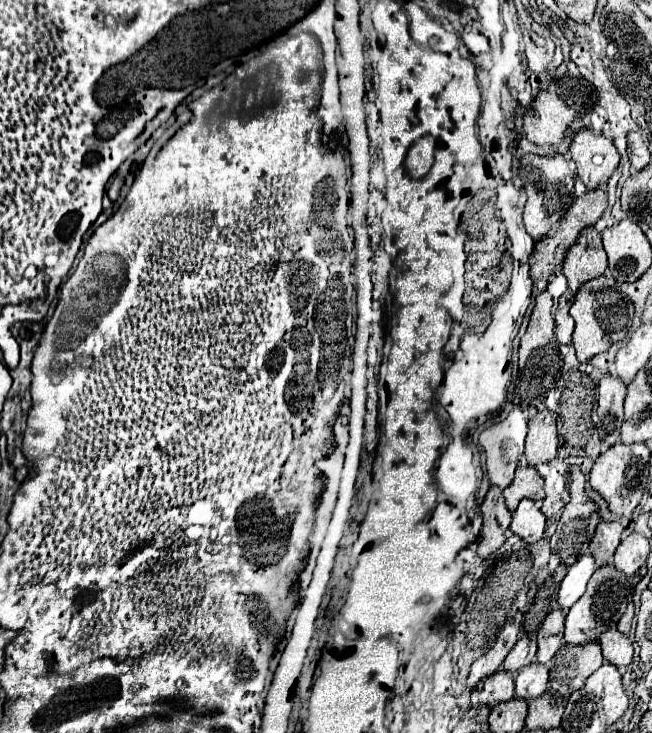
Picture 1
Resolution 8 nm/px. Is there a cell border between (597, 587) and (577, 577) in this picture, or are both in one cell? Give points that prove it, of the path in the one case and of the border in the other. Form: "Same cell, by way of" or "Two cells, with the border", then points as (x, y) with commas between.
Two cells, with the border (566, 614), (583, 596), (587, 583), (598, 569), (598, 566)

